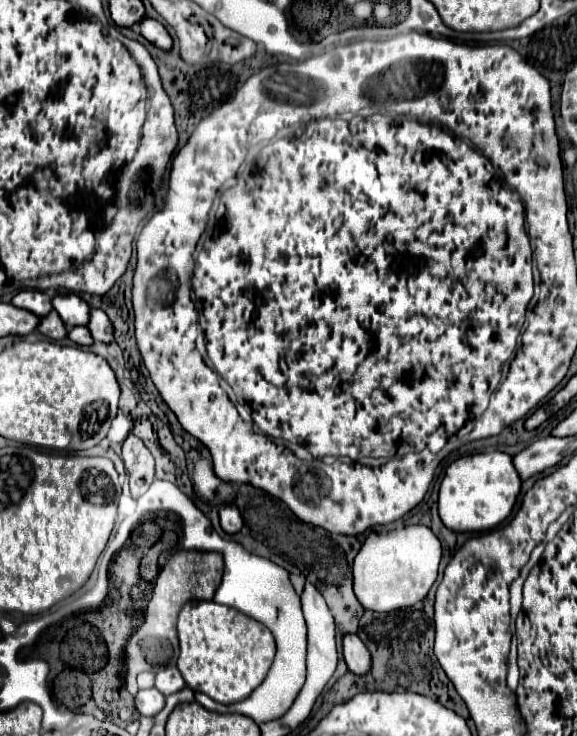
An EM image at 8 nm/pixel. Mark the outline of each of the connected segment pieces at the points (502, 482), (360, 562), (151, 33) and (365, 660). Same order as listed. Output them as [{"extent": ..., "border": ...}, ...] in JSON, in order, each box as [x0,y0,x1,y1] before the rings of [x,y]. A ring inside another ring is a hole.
[{"extent":[440,451,522,533],"border":[[[494,451],[460,457],[446,469],[446,475],[440,485],[440,519],[448,529],[456,533],[494,529],[512,513],[520,495],[520,487],[522,479],[514,469],[510,455]]]},{"extent":[354,525,442,611],"border":[[[408,525],[394,531],[370,533],[354,559],[354,593],[364,609],[394,611],[422,601],[436,583],[442,547],[426,525]]]},{"extent":[140,17,172,49],"border":[[[144,17],[140,21],[140,35],[144,39],[148,39],[150,43],[154,43],[156,47],[160,49],[170,49],[172,47],[172,37],[168,35],[168,31],[164,29],[162,23],[158,23],[156,19],[150,19],[150,17]]]},{"extent":[344,635,372,675],"border":[[[356,635],[344,637],[344,661],[348,669],[356,675],[366,675],[372,667],[372,657],[366,645]]]}]

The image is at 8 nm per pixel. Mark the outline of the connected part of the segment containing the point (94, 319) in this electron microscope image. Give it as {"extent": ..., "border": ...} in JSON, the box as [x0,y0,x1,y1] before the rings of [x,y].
{"extent":[88,309,114,343],"border":[[[92,309],[90,311],[88,329],[90,329],[94,341],[102,341],[102,343],[112,343],[114,341],[114,327],[112,327],[108,315],[102,309]]]}

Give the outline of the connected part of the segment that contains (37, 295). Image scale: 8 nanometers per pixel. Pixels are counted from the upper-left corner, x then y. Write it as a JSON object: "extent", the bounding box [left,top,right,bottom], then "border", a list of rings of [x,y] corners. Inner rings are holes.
{"extent":[12,291,52,317],"border":[[[20,291],[12,297],[12,305],[26,309],[38,317],[44,317],[52,311],[52,299],[42,291]]]}

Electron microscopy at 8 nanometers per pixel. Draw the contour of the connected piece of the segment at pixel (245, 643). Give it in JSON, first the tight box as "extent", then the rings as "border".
{"extent":[178,601,276,705],"border":[[[188,601],[178,617],[178,637],[178,669],[186,685],[224,705],[246,699],[266,677],[276,653],[274,637],[268,627],[214,601]]]}

